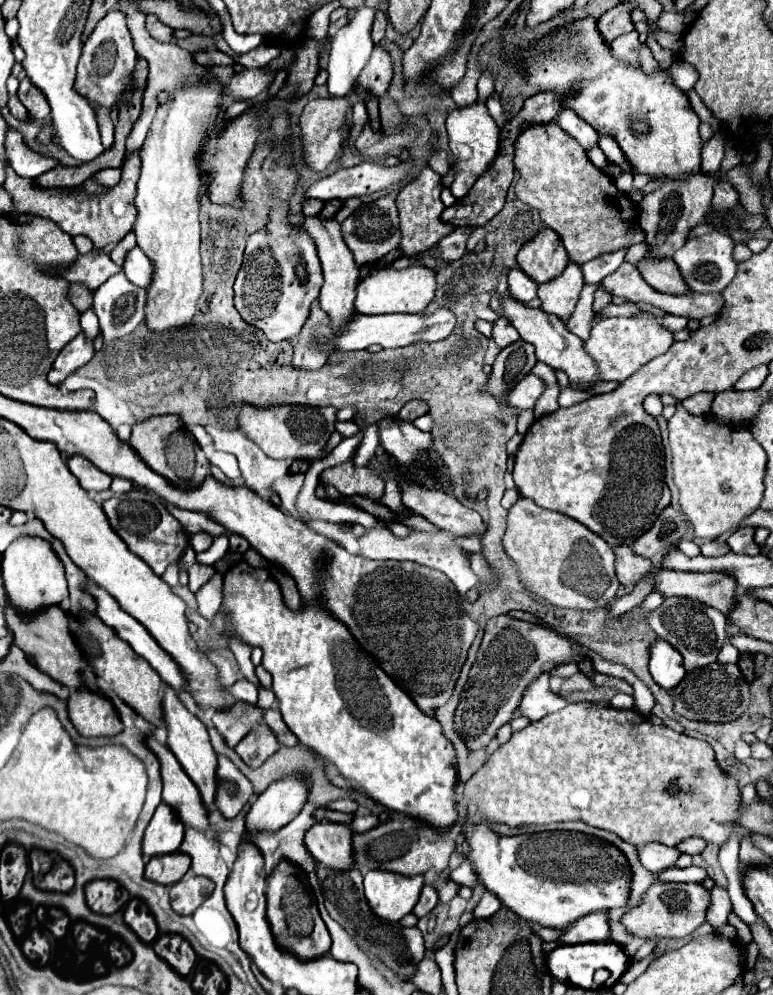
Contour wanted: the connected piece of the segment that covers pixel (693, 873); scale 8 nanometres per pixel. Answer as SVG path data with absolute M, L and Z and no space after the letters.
M690 865L686 869L668 869L664 873L660 873L660 881L684 881L684 883L702 883L704 879L708 877L708 873L702 869L702 867L696 867L696 865Z

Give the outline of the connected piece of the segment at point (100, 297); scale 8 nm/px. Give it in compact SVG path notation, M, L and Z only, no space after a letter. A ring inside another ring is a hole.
M126 273L112 275L94 293L94 311L100 319L104 345L132 333L146 317L148 293L128 281Z

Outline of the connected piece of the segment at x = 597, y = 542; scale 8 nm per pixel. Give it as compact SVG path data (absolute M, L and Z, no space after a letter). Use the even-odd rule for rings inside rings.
M522 497L508 511L508 527L502 541L506 553L520 569L522 583L552 605L596 609L614 601L620 585L614 573L614 551L576 519L538 507L532 499Z

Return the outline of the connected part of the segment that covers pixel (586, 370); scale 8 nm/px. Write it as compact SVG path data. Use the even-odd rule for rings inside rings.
M504 271L498 279L498 285L496 285L496 291L494 295L500 299L500 305L502 305L502 311L504 315L508 317L508 321L516 327L516 331L520 333L520 337L528 343L532 343L536 347L536 357L538 361L550 365L552 369L562 369L568 373L570 377L570 385L576 389L584 389L586 385L598 381L600 377L596 375L596 365L592 363L592 359L588 357L588 353L584 351L584 341L576 335L572 335L566 325L562 323L560 317L556 315L550 315L550 313L544 313L542 309L532 309L528 305L524 305L522 301L518 299L512 299L510 291L508 291L508 271Z

